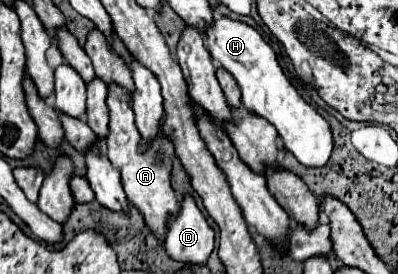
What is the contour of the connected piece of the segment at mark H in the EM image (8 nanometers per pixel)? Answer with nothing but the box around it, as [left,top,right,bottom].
[204,18,334,168]

